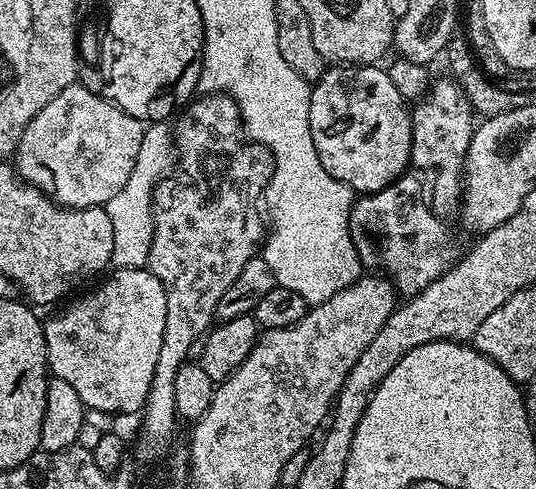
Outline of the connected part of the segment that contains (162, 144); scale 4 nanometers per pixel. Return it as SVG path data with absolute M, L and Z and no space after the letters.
M165 122L150 123L143 134L139 158L135 158L135 166L131 170L131 178L127 178L127 186L123 186L123 190L119 190L119 194L115 194L111 202L103 205L107 218L111 218L111 231L115 234L114 269L143 268L148 265L153 237L153 190L174 168L175 136L170 125Z

